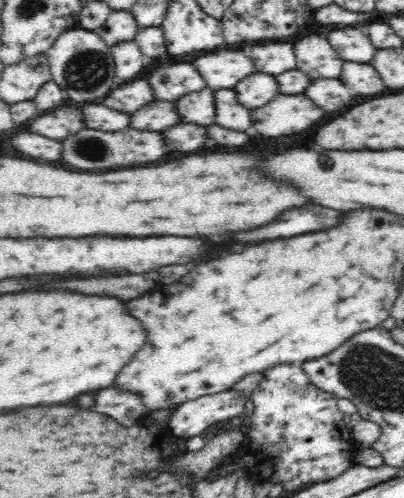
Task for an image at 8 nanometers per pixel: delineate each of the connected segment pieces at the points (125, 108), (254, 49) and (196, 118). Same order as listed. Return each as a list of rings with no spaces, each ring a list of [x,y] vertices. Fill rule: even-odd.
[[[136,80],[130,84],[120,84],[116,90],[112,89],[110,96],[102,103],[108,108],[132,114],[142,106],[156,100],[155,92],[146,80]],[[122,86],[122,88],[120,88]]]
[[[291,40],[279,43],[260,43],[246,49],[259,72],[266,74],[282,74],[296,70],[296,55]]]
[[[210,87],[187,94],[180,100],[182,114],[186,114],[190,124],[210,126],[216,122],[215,90]]]

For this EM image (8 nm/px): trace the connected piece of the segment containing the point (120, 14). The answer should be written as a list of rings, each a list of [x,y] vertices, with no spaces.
[[[111,11],[106,22],[94,31],[109,47],[113,47],[119,42],[134,40],[139,29],[131,11]]]

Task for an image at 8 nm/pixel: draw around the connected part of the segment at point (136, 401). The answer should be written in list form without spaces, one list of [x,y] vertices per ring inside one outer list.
[[[104,388],[94,396],[92,412],[102,412],[122,426],[130,426],[138,423],[138,420],[148,412],[148,408],[142,404],[140,396],[132,396],[128,392],[118,392],[114,388]]]

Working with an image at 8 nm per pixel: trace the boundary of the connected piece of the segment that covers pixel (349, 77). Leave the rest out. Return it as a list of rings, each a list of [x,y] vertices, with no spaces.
[[[344,62],[342,82],[356,94],[380,94],[387,86],[382,82],[380,74],[370,64],[356,64],[356,62]]]

